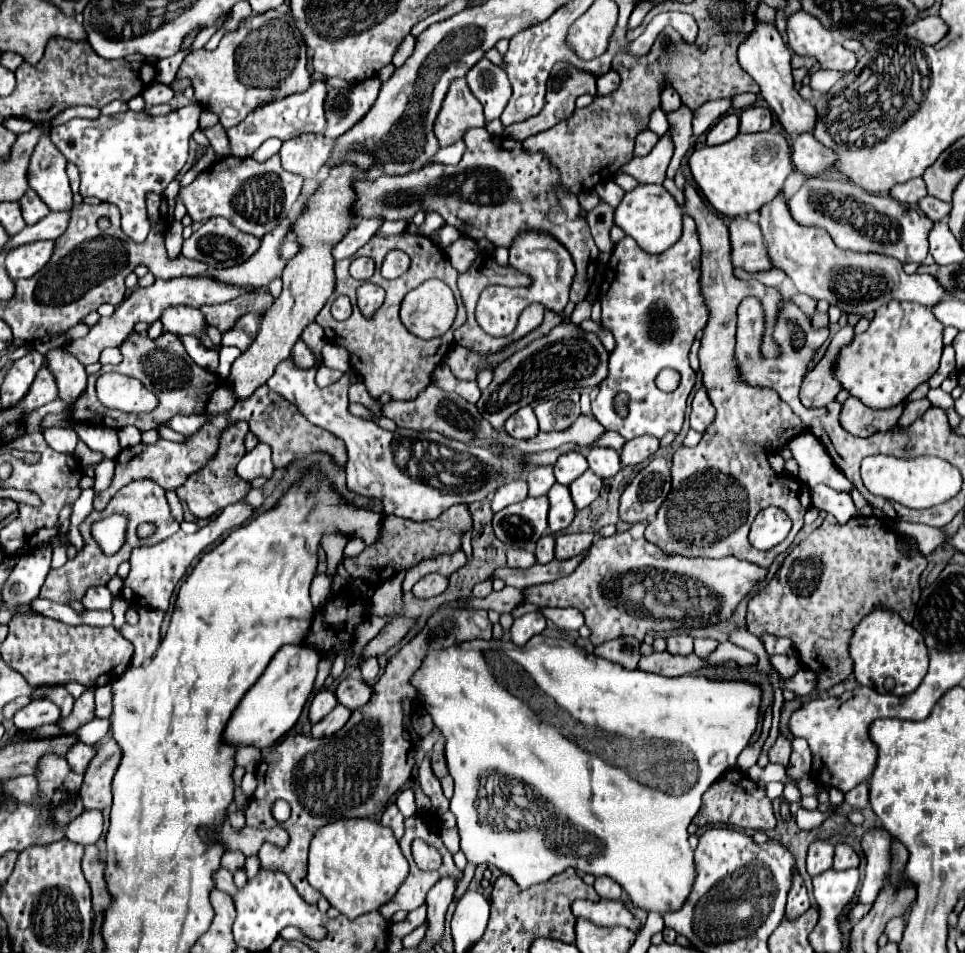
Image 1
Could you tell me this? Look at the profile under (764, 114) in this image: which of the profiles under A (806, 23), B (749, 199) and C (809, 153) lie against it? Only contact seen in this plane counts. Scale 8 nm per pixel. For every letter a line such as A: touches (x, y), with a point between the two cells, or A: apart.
A: apart
B: touches (756, 132)
C: apart

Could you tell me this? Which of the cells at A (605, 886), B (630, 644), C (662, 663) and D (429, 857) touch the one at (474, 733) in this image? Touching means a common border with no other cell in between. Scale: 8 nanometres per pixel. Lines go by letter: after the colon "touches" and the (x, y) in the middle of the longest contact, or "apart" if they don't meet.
A: touches (615, 881)
B: touches (614, 662)
C: touches (664, 675)
D: apart

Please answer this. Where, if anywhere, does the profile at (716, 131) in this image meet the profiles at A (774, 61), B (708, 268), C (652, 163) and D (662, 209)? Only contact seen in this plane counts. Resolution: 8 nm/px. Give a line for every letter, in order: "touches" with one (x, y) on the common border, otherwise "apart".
A: apart
B: apart
C: apart
D: apart

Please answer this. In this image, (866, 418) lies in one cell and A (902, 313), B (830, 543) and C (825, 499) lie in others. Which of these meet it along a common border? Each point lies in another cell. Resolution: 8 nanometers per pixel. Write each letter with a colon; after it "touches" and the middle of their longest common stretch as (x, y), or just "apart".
A: touches (871, 407)
B: apart
C: apart

